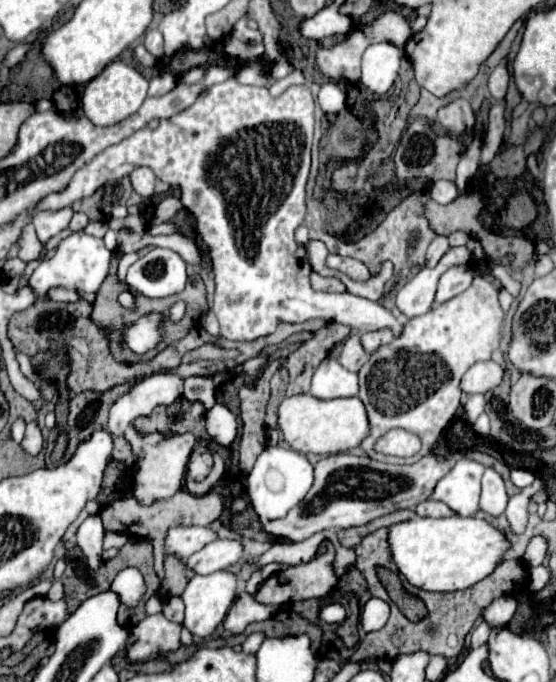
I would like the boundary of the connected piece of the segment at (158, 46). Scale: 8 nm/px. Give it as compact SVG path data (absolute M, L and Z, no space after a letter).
M146 29L144 47L146 47L154 57L162 57L162 55L164 55L164 49L162 49L162 33L160 33L158 29Z

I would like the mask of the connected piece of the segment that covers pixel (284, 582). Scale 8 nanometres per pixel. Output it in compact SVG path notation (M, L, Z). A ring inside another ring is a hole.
M324 541L324 545L326 545L324 555L314 557L306 565L288 567L284 571L270 575L262 583L262 587L258 589L254 599L258 603L264 603L264 605L286 605L286 603L296 603L296 601L304 601L304 599L318 599L318 597L328 595L336 587L338 577L334 577L334 565L332 565L334 563L334 545L330 541Z

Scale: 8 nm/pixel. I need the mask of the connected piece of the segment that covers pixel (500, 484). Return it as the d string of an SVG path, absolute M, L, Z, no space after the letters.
M488 467L482 477L482 495L480 495L480 509L492 517L500 517L506 509L508 495L502 477Z

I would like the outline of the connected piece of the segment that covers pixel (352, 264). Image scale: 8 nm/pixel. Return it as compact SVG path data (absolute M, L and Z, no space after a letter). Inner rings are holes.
M328 255L326 257L326 265L330 269L338 269L340 273L348 275L354 281L368 281L370 279L370 271L364 263L356 261L356 259L348 259L348 257L340 257L340 255Z

